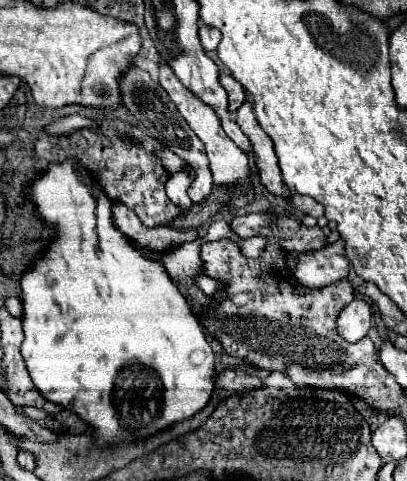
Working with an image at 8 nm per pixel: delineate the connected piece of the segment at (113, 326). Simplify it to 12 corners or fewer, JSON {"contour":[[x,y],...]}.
{"contour":[[71,160],[25,200],[37,390],[99,446],[205,408],[215,356]]}

